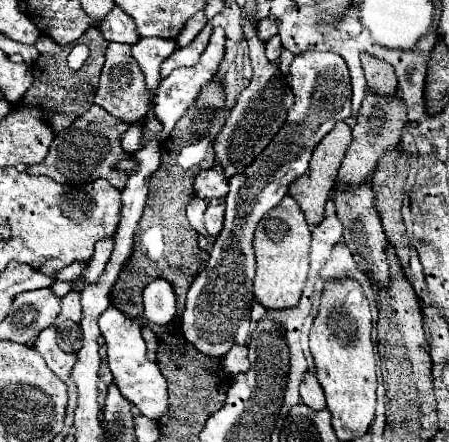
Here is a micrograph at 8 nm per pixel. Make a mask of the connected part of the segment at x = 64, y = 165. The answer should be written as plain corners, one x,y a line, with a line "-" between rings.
91,105
89,111
85,111
69,129
55,135
47,157
37,165
27,165
27,173
47,175
57,183
67,183
67,185
87,185
103,177
121,191
125,187
127,175
117,171
115,163
131,157
121,149
121,141
119,141
127,127
129,127
127,123
121,123
119,119
103,111
99,105

